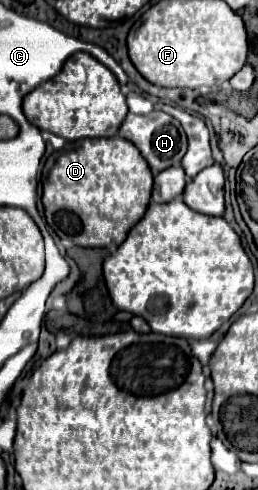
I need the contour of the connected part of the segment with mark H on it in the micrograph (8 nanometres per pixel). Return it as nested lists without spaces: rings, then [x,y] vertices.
[[[155,110],[147,116],[127,114],[119,134],[139,148],[143,158],[149,162],[153,174],[165,170],[165,168],[171,168],[171,166],[181,166],[181,160],[187,152],[187,136],[185,136],[185,130],[179,124],[179,120],[175,120],[171,114],[165,114],[159,110]]]

